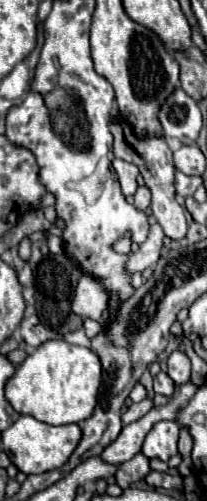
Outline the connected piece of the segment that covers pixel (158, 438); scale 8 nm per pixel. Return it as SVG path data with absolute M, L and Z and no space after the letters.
M159 421L147 433L141 451L149 459L157 457L161 461L167 461L169 457L177 455L177 439L179 439L179 425L175 421Z

